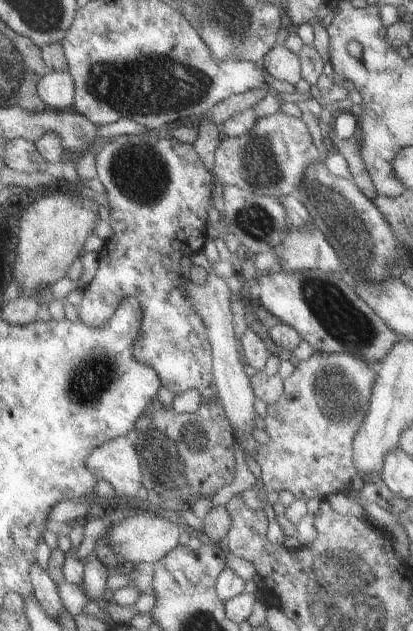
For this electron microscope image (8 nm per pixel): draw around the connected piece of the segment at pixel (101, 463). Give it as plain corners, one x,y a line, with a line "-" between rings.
127,435
105,443
86,461
95,476
110,482
117,496
138,498
144,495
141,456

